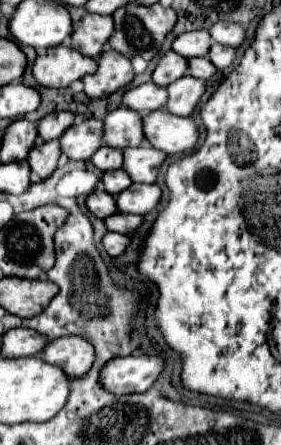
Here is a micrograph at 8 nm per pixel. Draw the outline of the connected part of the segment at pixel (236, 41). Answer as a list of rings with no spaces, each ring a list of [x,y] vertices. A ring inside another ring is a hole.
[[[220,22],[214,24],[210,30],[210,36],[214,42],[218,44],[228,44],[232,48],[238,48],[244,40],[244,28],[240,24],[228,24],[228,22]]]

